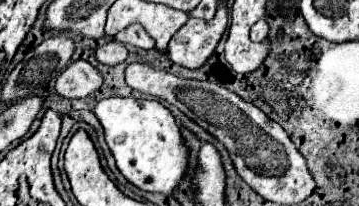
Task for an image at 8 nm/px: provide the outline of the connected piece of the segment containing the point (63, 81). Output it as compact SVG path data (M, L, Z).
M87 61L69 63L69 67L57 77L57 93L67 99L79 99L91 95L101 87L101 75Z

